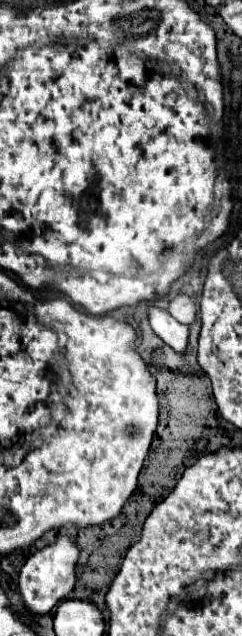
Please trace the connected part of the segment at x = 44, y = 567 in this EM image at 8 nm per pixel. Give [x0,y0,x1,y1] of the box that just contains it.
[19,536,79,614]

